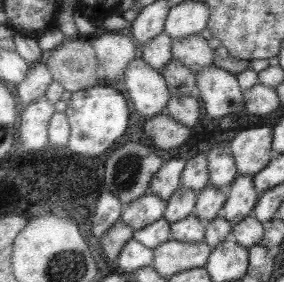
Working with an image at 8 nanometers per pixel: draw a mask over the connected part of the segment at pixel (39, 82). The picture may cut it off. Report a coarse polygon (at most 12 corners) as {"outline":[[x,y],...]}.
{"outline":[[45,59],[30,65],[17,85],[20,112],[53,81]]}

